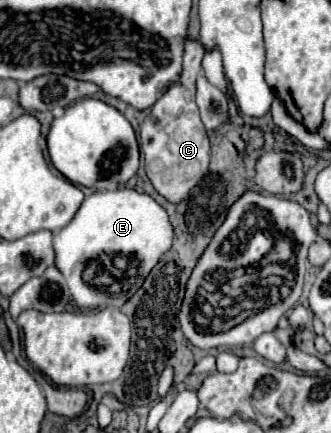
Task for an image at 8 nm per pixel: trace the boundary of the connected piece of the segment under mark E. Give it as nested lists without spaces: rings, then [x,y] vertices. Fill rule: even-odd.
[[[120,186],[116,190],[104,190],[94,192],[84,198],[82,206],[78,208],[76,216],[70,220],[68,226],[64,226],[60,232],[54,234],[54,250],[56,250],[56,266],[64,274],[70,294],[76,300],[80,308],[98,308],[108,304],[108,296],[102,296],[84,280],[84,268],[88,266],[88,260],[94,256],[106,254],[126,254],[126,256],[140,256],[140,274],[136,278],[136,284],[128,290],[128,296],[136,292],[144,278],[150,274],[150,270],[160,262],[160,258],[172,248],[174,242],[174,230],[170,224],[170,218],[166,210],[148,194],[138,192],[128,186]]]

